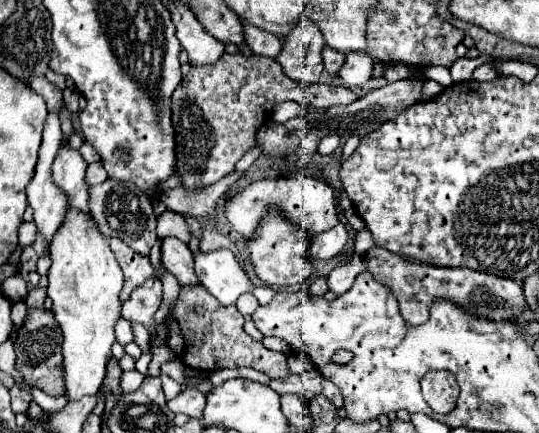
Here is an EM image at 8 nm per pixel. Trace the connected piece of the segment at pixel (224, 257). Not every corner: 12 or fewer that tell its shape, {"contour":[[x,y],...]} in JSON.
{"contour":[[229,249],[193,253],[199,283],[221,305],[253,287]]}

